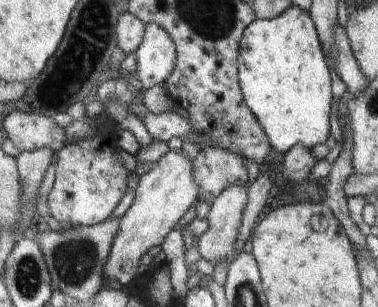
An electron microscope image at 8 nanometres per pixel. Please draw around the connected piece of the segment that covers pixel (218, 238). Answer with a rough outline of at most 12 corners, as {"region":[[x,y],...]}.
{"region":[[227,185],[214,199],[197,240],[214,267],[241,252],[236,235],[248,191]]}

